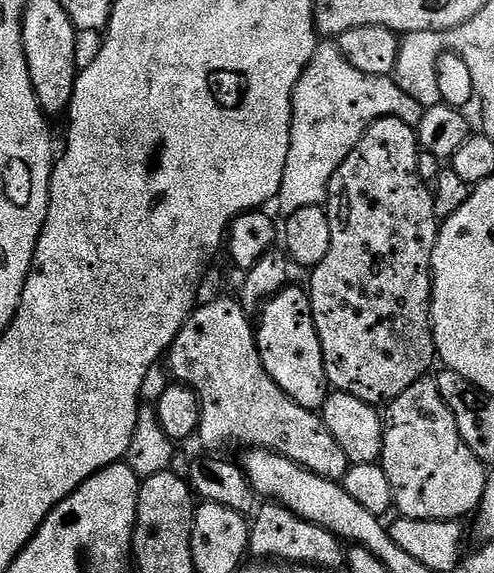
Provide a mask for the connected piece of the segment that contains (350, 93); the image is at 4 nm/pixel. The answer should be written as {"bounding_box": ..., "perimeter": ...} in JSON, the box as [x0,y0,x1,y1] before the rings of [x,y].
{"bounding_box":[277,42,424,217],"perimeter":[[[321,42],[293,90],[289,158],[285,158],[285,178],[281,178],[277,197],[282,215],[288,217],[309,206],[326,205],[333,174],[353,154],[357,142],[361,142],[373,122],[392,116],[417,126],[424,111],[424,105],[401,90],[398,80],[364,74],[341,54],[338,43]]]}

